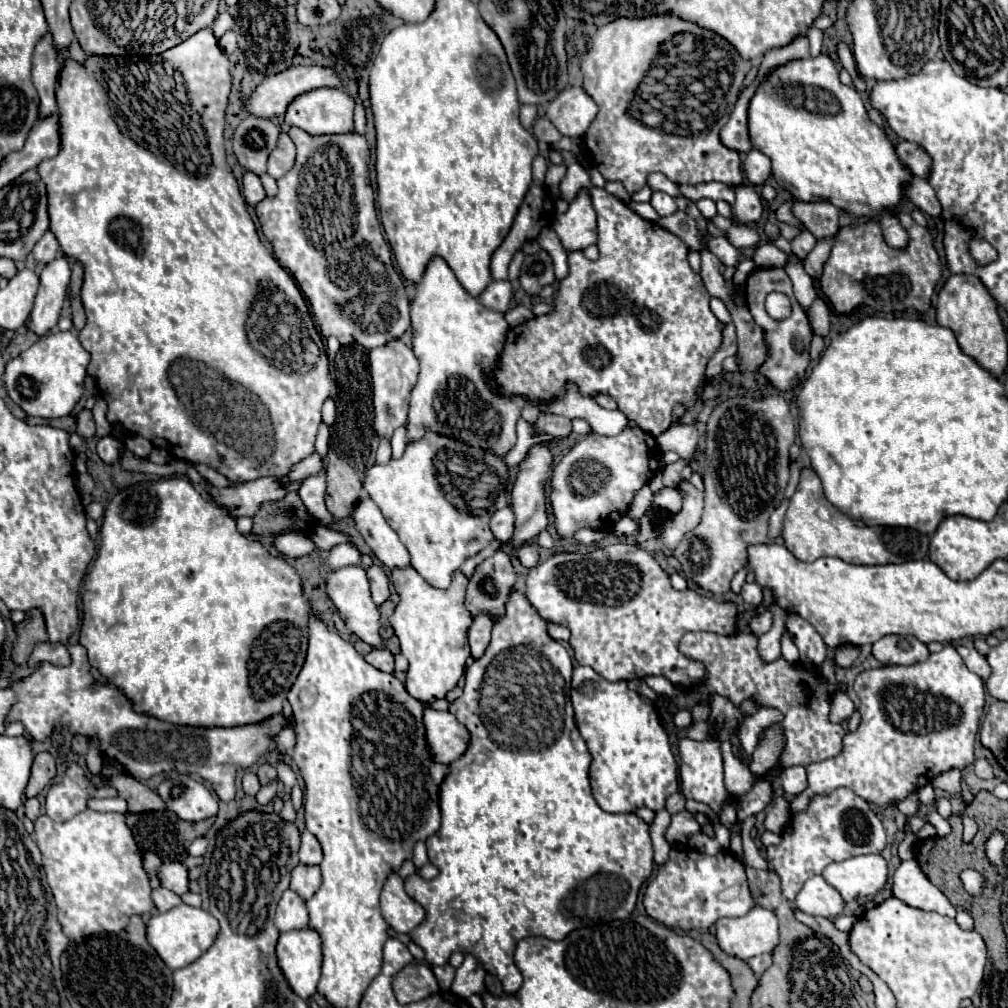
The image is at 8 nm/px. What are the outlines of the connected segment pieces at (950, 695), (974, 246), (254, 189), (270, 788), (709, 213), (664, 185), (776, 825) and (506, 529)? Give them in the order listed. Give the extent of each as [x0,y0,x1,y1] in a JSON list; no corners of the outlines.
[[790,644,984,812],[970,238,996,264],[242,172,266,206],[256,780,276,806],[696,198,718,220],[647,174,680,198],[766,796,790,834],[490,506,514,542]]

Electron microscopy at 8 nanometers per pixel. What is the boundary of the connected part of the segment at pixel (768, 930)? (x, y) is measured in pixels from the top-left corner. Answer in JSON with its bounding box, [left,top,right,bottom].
[716,906,778,960]

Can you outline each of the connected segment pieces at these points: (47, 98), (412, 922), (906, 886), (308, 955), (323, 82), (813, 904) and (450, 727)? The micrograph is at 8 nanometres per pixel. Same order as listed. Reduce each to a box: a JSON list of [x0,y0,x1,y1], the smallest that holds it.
[[32,34,62,120],[380,872,426,932],[892,860,956,918],[276,928,320,1000],[248,66,342,118],[794,876,844,918],[424,708,470,764]]

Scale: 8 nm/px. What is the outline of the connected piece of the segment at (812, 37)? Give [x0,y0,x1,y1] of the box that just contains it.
[808,28,822,56]

